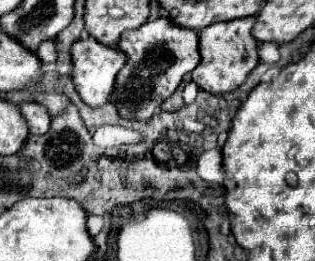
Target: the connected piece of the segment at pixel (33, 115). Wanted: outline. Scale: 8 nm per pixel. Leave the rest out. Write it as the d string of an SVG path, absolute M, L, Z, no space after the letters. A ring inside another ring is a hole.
M22 102L20 112L28 122L30 134L44 134L50 128L50 114L38 102Z

